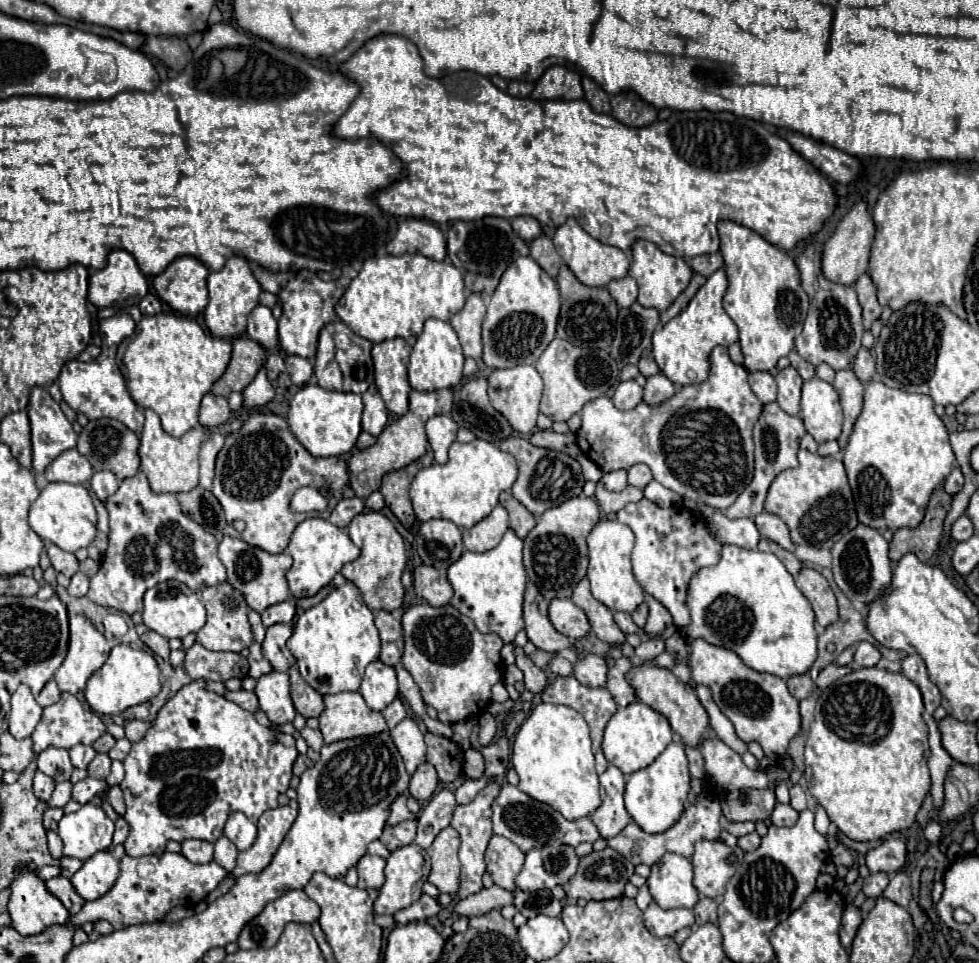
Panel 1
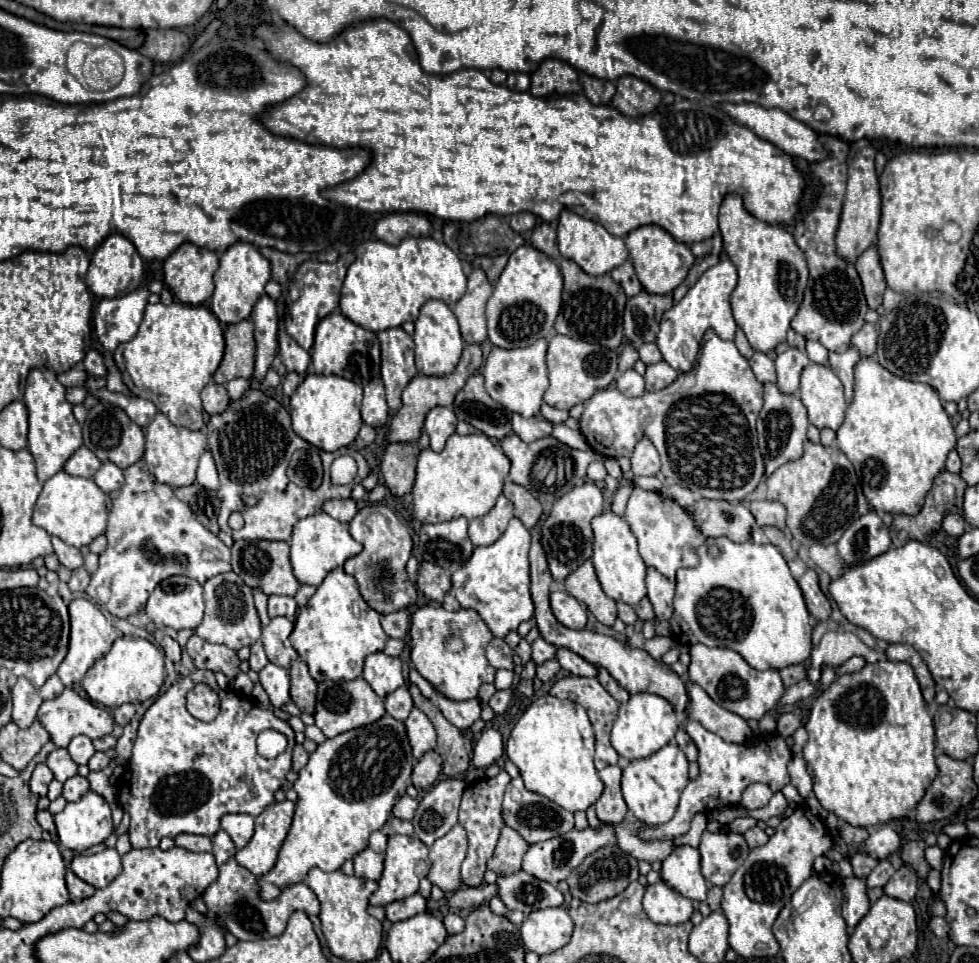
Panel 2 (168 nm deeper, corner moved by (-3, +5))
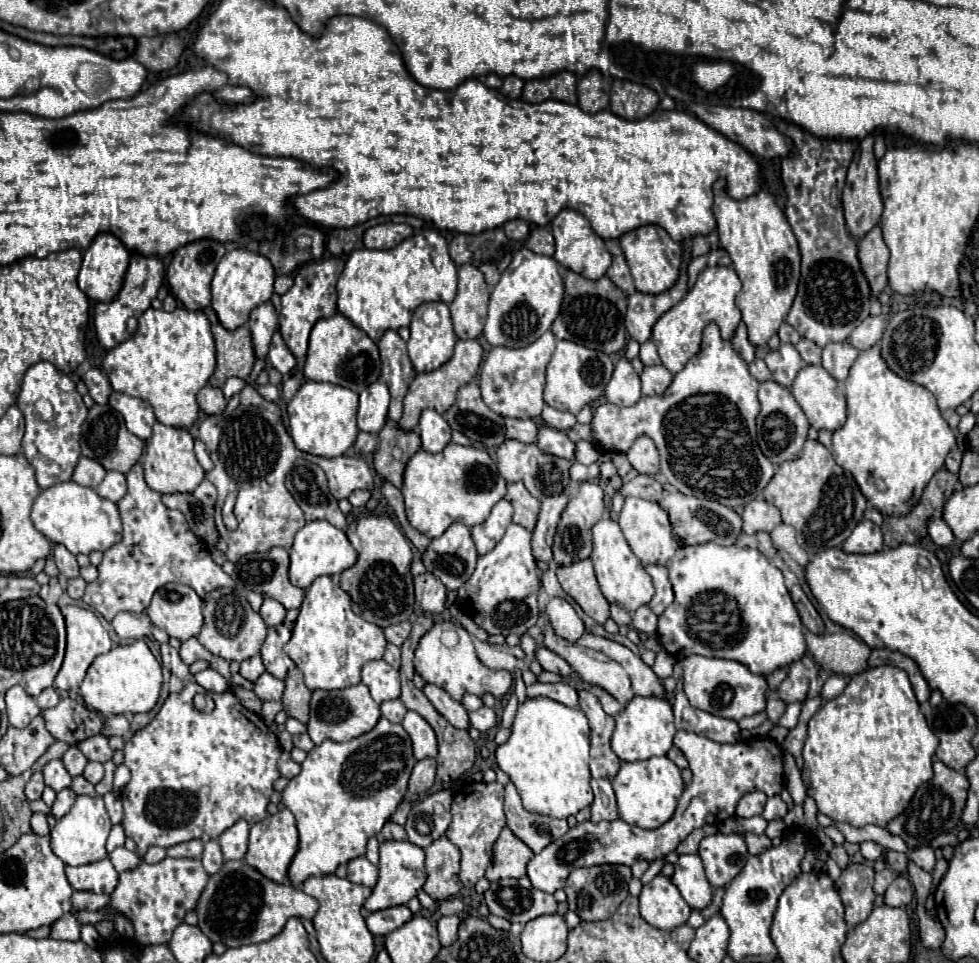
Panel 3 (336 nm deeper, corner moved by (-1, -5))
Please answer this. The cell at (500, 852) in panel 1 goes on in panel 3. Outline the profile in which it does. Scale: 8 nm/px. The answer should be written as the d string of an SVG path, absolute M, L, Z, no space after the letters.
M503 828L497 842L493 844L493 860L485 876L491 882L501 878L521 878L525 876L525 866L531 858L531 848L521 842L509 828Z

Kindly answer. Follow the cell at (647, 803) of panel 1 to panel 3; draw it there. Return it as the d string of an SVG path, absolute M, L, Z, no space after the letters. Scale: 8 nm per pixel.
M655 756L643 762L623 762L621 770L613 780L613 788L619 804L619 818L639 828L647 828L647 830L657 828L673 816L683 786L685 784L681 778L681 770L667 756Z

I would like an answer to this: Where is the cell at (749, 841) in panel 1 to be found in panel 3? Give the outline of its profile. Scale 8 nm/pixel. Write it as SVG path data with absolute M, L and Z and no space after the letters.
M745 834L745 842L747 842L747 848L749 848L749 854L761 854L763 850L771 848L771 840L765 834L761 834L761 836Z

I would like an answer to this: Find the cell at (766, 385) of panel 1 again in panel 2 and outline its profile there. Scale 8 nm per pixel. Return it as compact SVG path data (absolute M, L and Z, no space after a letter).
M755 352L751 356L749 364L751 364L751 368L753 368L753 372L755 372L755 376L757 376L759 382L765 384L765 382L775 382L777 380L777 376L775 376L775 364L773 364L773 360L767 354Z

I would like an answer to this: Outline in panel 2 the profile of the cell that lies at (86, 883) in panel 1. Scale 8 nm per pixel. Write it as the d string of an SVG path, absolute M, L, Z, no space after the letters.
M115 848L97 854L79 854L71 860L71 870L95 888L105 888L121 872L121 856Z

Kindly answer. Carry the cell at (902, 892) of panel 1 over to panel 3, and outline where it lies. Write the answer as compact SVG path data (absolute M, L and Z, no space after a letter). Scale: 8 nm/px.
M897 876L885 892L885 904L893 908L905 908L913 900L913 884L907 876Z

